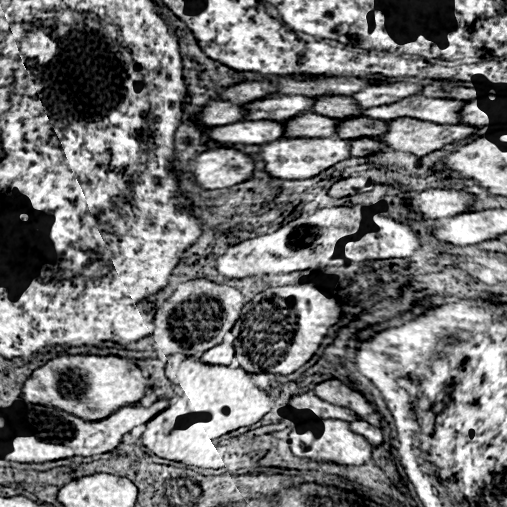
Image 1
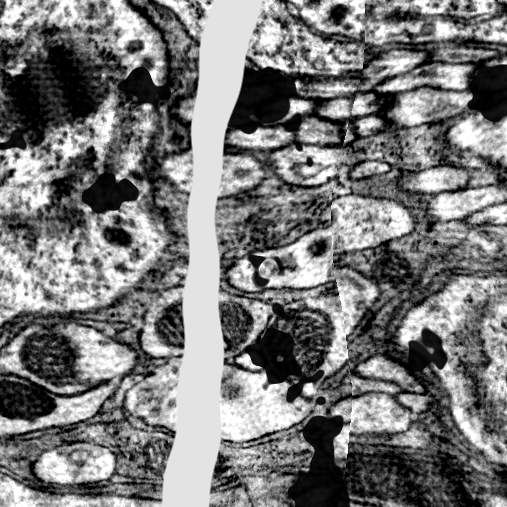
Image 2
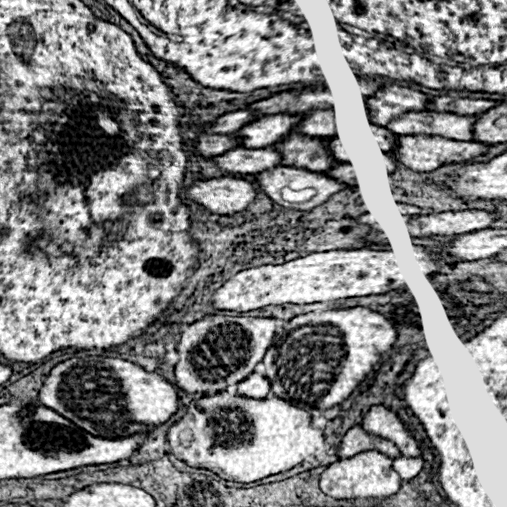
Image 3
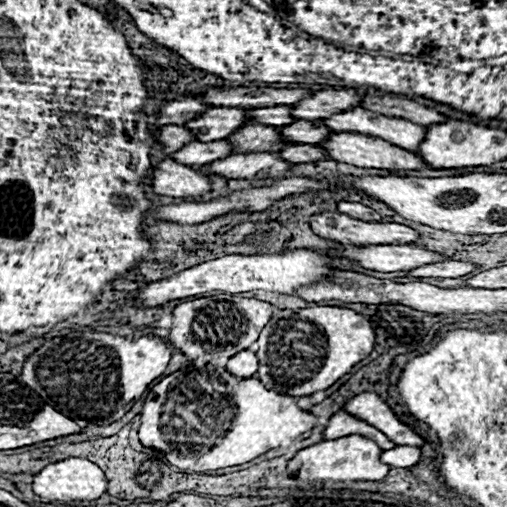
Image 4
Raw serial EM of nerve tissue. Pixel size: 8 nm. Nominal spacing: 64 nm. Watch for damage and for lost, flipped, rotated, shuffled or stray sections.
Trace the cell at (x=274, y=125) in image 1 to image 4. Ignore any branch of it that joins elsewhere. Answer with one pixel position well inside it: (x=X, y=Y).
(x=194, y=154)

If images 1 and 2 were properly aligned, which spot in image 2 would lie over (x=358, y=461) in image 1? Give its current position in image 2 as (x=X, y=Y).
(x=398, y=433)

